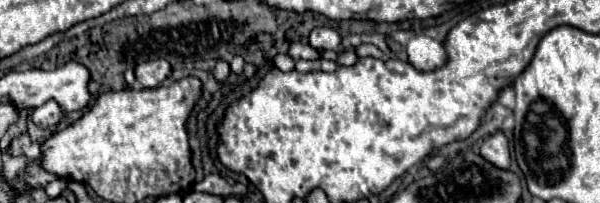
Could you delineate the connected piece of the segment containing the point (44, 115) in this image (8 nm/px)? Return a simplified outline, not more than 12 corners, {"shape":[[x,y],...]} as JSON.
{"shape":[[55,100],[33,110],[31,120],[41,128],[61,120]]}

